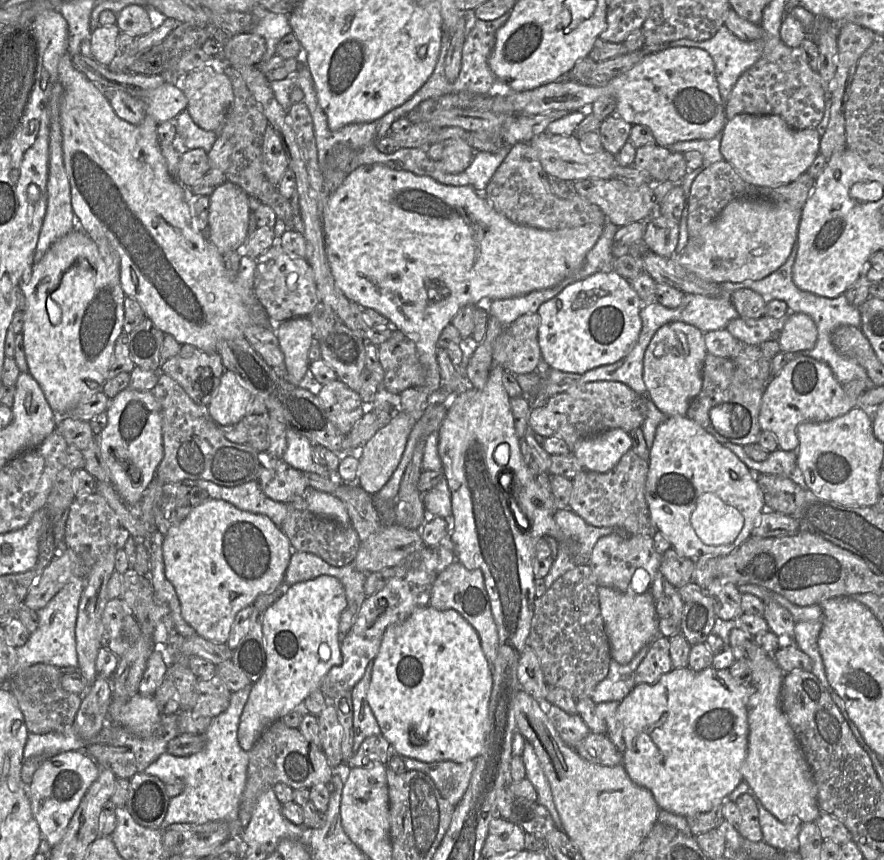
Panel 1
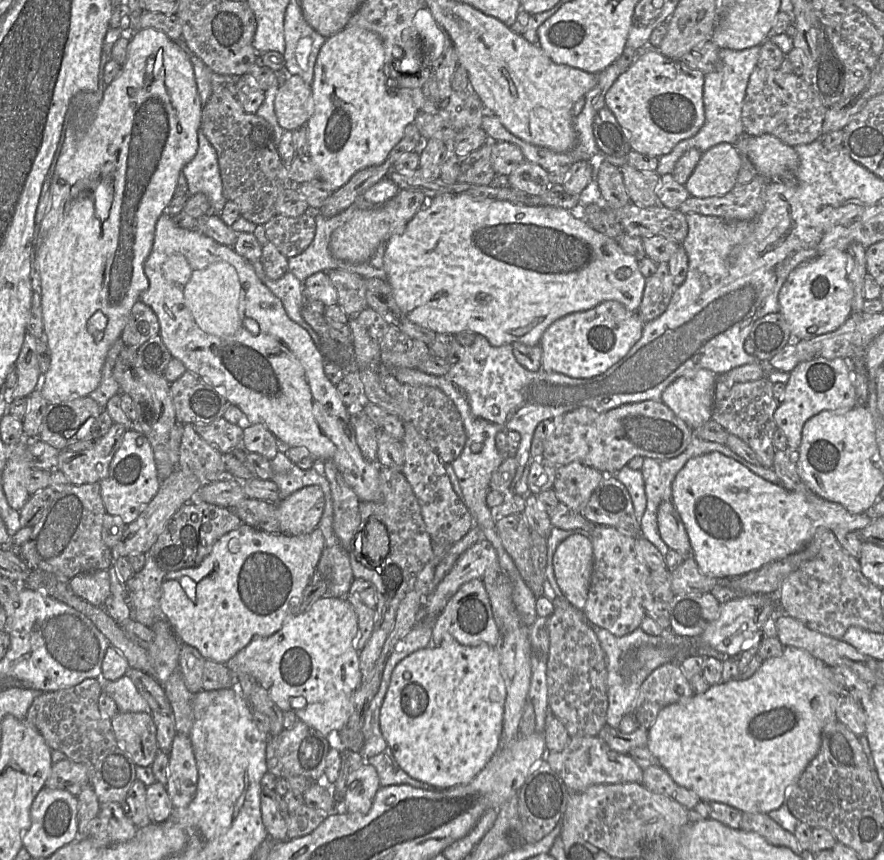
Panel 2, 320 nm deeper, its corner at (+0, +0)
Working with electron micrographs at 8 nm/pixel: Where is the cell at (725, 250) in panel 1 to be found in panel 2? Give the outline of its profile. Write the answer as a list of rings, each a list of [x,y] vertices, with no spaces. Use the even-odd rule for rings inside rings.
[[[615,300],[568,314],[552,323],[542,335],[542,369],[572,378],[593,378],[603,374],[628,354],[641,338],[643,327],[638,311],[629,311]]]

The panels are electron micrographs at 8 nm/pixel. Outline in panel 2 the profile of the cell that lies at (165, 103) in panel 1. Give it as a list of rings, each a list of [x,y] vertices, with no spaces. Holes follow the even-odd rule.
[[[144,28],[132,34],[128,46],[127,60],[117,77],[105,87],[103,97],[94,112],[90,124],[84,130],[76,130],[70,120],[66,127],[66,140],[53,174],[46,213],[39,229],[37,229],[33,257],[33,269],[39,277],[44,336],[51,357],[50,367],[45,373],[45,383],[41,391],[42,396],[48,403],[58,403],[88,396],[100,385],[102,369],[108,352],[115,341],[121,337],[132,307],[148,287],[149,282],[144,273],[144,263],[151,252],[157,221],[165,213],[171,199],[175,196],[178,178],[183,172],[183,168],[197,154],[202,108],[203,104],[198,92],[194,67],[189,55],[163,31]]]

